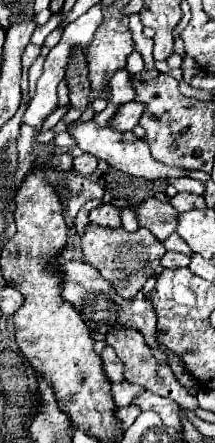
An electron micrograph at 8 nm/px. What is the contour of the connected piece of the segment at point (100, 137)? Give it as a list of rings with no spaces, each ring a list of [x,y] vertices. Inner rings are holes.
[[[88,120],[88,122],[70,122],[68,124],[68,132],[76,140],[78,148],[82,148],[84,152],[88,152],[88,154],[92,154],[92,156],[96,156],[100,160],[106,160],[112,168],[116,168],[120,172],[126,172],[126,174],[132,174],[132,176],[140,176],[140,178],[146,178],[146,180],[184,176],[184,172],[186,172],[184,168],[170,168],[166,164],[156,162],[150,156],[150,148],[148,148],[146,140],[136,138],[134,132],[118,132],[114,128],[102,128],[94,120]]]

